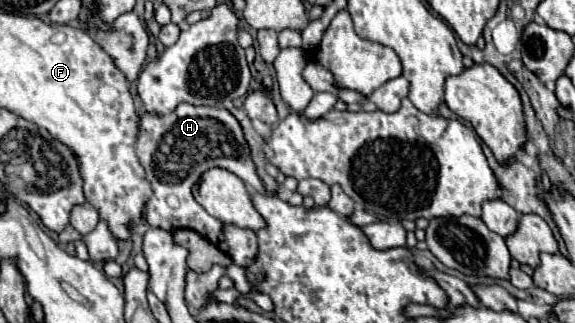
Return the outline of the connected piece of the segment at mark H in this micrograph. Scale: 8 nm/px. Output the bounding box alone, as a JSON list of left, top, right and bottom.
[136,103,264,267]

